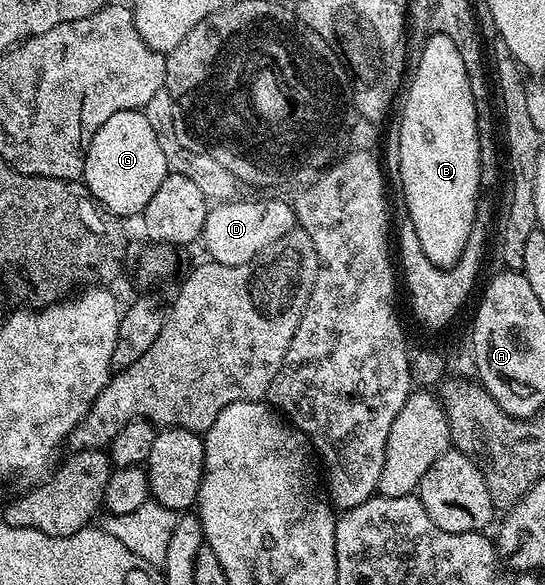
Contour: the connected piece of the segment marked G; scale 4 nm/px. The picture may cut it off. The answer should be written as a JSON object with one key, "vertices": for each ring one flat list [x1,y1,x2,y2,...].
{"vertices":[[138,109,117,111,97,127,97,135,93,135,93,143,89,143,89,151,85,155,85,171,81,178,92,197,120,219,128,219,134,215,142,214,143,208,153,199,157,187,167,178,169,170,165,163,165,154,161,151,161,143,157,143,157,135,149,124,146,112]]}

